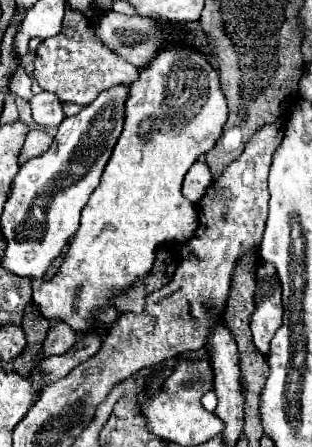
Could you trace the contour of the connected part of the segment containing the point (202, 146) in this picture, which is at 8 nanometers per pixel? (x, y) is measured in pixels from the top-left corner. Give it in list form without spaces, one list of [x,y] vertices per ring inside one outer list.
[[[167,42],[149,68],[141,70],[139,78],[131,84],[125,106],[125,128],[101,174],[99,186],[81,212],[81,226],[65,252],[61,268],[47,282],[33,282],[33,304],[43,318],[65,322],[75,334],[109,328],[117,320],[119,312],[113,300],[127,292],[135,280],[151,272],[155,248],[161,242],[185,242],[197,230],[197,206],[181,194],[181,182],[191,164],[215,146],[225,122],[227,102],[221,94],[217,70],[211,68],[207,58],[197,50]]]

